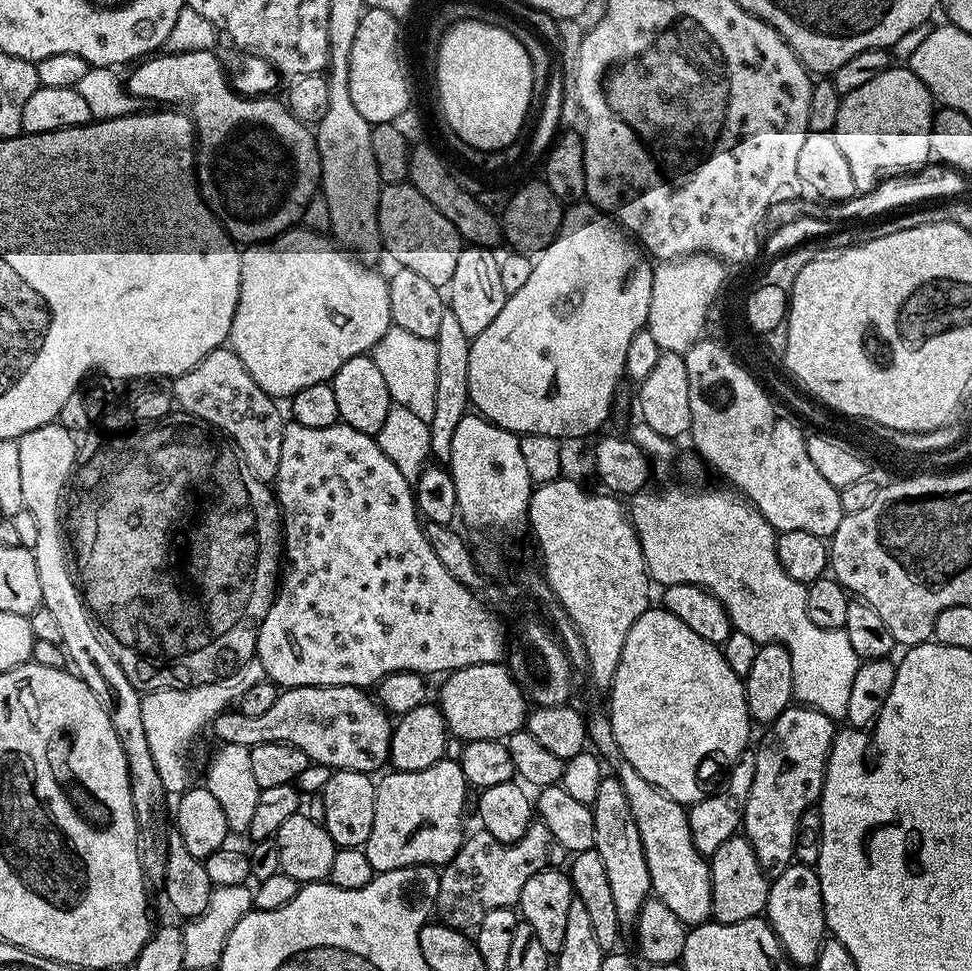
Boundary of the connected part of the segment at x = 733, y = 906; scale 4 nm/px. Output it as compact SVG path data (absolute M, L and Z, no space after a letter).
M743 834L732 836L710 858L712 869L712 916L717 924L733 924L760 916L768 906L769 877L762 870L752 844Z

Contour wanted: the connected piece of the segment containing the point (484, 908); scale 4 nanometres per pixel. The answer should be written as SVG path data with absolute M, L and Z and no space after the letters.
M534 822L518 842L498 842L494 834L483 830L469 835L449 864L440 872L438 898L434 912L443 923L461 930L475 929L490 910L519 905L522 886L529 878L549 867L548 855L554 849L550 826Z

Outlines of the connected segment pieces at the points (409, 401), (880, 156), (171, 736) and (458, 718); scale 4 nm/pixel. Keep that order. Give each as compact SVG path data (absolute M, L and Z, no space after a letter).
M395 326L376 343L370 353L395 404L406 406L418 418L428 422L434 416L435 383L437 382L437 346L435 341L419 338Z
M893 66L841 99L834 134L854 174L857 193L869 192L889 174L916 170L932 156L934 101L911 68Z
M253 658L226 678L197 688L154 688L141 695L142 727L146 730L146 742L150 746L150 755L154 757L154 766L158 766L158 778L162 778L165 793L188 791L193 783L192 772L188 769L188 751L196 735L203 728L205 731L220 713L229 711L239 702L250 686L258 686L265 678L262 662Z
M503 663L479 664L459 668L443 677L438 707L448 723L448 731L457 740L504 740L525 727L529 701L520 684Z

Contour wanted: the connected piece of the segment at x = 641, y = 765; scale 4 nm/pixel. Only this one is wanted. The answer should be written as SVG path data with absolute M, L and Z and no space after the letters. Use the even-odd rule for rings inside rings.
M649 606L640 615L638 622L634 622L634 626L630 626L630 634L626 634L626 646L622 646L622 658L618 662L618 670L612 679L610 695L612 695L610 715L614 726L614 738L620 747L621 757L628 760L630 766L634 766L634 770L638 770L638 774L642 774L642 778L646 778L646 782L650 782L679 804L691 806L711 796L721 787L726 773L735 764L736 759L749 747L750 717L742 677L734 674L734 670L730 670L730 662L726 662L723 651L717 645L706 642L706 638L702 638L699 634L694 634L694 630L690 630L690 626L686 626L686 622L674 618L674 614L670 614L663 606Z

